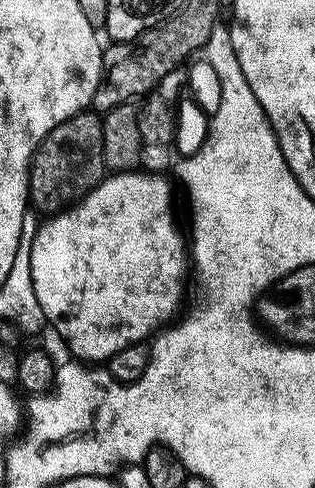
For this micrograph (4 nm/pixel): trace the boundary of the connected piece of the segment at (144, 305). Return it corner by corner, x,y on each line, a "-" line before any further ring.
134,169
124,173
113,173
101,180
101,183
93,191
85,194
85,198
74,203
72,207
52,216
48,221
42,222
37,228
37,235
34,237
34,244
31,247
31,278
34,282
35,296
39,299
39,305
42,306
42,311
45,314
46,324
57,330
57,335
61,339
65,339
65,343
69,346
69,351
74,360
80,361
85,365
101,365
108,361
115,353
119,353
119,349
127,349
127,345
132,343
146,342
158,329
164,328
166,324
174,318
173,314
177,311
177,305
181,301
181,282
187,279
187,247
181,244
181,235
177,232
177,223
173,220
173,191
169,188
169,183
165,177
160,177
155,173
142,173
140,170

